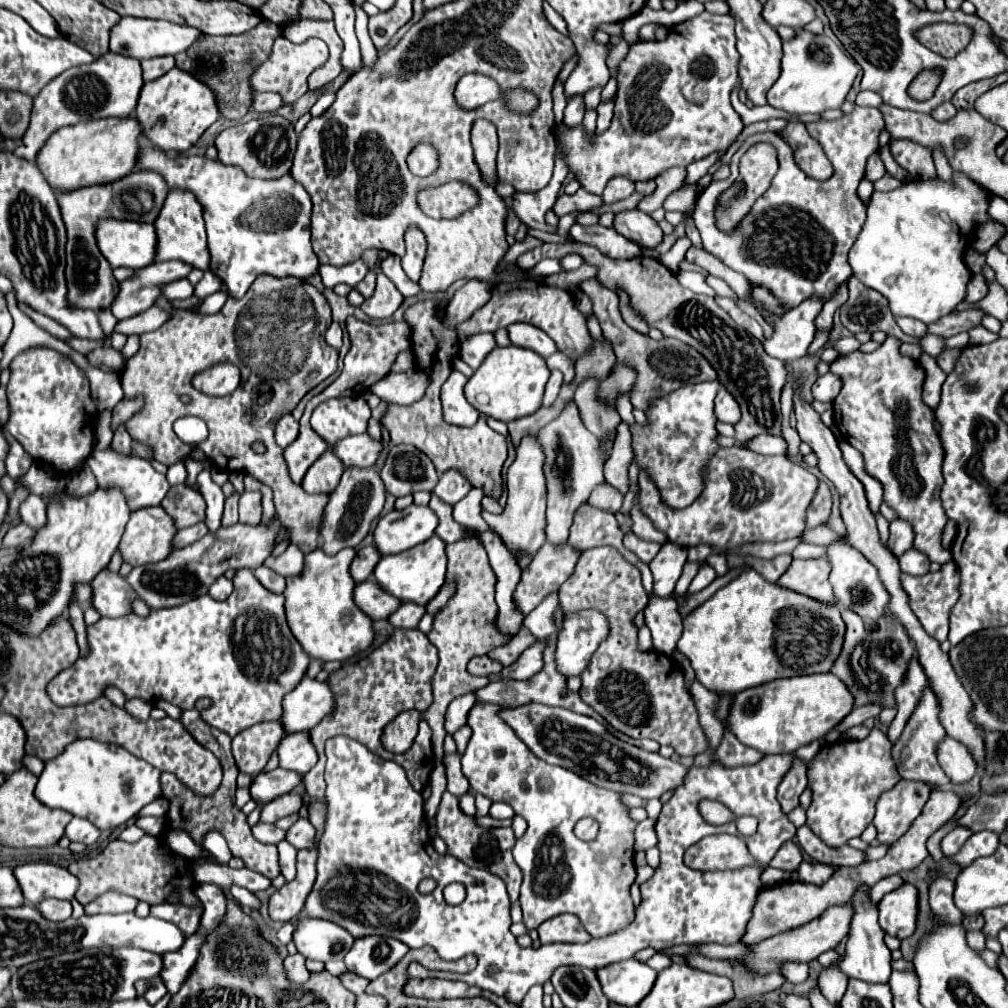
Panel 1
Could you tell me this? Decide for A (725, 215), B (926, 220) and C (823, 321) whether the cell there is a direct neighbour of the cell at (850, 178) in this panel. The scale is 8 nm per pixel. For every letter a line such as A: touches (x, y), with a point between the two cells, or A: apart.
A: touches (735, 181)
B: touches (855, 241)
C: touches (835, 292)

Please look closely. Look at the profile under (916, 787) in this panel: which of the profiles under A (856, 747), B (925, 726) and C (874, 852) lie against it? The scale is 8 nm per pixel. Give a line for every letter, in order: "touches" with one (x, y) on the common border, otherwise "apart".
A: touches (879, 796)
B: touches (915, 779)
C: touches (881, 843)

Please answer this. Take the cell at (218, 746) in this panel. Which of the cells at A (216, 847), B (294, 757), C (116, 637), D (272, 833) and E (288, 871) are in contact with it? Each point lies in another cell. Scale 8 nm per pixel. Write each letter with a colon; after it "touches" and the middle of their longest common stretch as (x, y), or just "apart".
A: touches (221, 834)
B: apart
C: touches (213, 726)
D: touches (259, 840)
E: touches (278, 858)

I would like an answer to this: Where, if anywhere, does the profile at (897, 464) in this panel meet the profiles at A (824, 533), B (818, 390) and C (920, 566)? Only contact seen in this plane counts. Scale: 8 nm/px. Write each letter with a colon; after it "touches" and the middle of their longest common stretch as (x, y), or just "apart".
A: apart
B: touches (841, 385)
C: touches (923, 552)

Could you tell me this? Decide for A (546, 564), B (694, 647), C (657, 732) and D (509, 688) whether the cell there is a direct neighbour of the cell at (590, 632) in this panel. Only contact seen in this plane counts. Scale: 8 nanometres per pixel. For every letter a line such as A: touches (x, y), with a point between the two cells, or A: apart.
A: apart
B: apart
C: touches (602, 640)
D: touches (555, 661)

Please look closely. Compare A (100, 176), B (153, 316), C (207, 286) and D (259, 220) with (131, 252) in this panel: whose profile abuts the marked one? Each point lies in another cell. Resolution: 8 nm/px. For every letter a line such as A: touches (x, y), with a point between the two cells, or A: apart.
A: apart
B: apart
C: apart
D: apart

